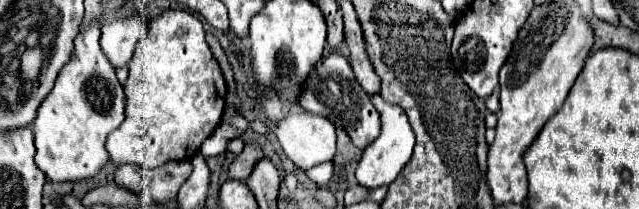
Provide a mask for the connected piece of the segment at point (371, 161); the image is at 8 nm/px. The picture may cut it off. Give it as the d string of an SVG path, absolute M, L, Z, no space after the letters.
M379 94L371 96L371 102L377 108L377 112L381 112L381 134L373 144L369 144L363 150L363 156L355 170L355 178L361 186L373 190L379 186L389 186L399 176L399 172L405 168L405 164L409 162L409 158L413 154L415 134L411 130L411 124L407 120L403 108L397 108L395 104L385 104L385 100L381 100Z

